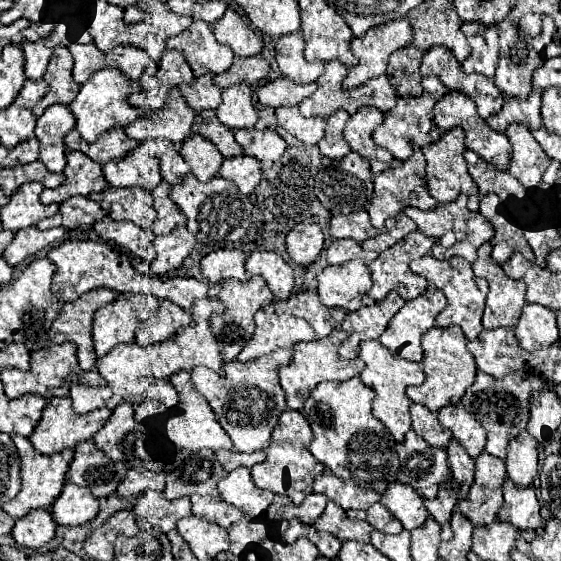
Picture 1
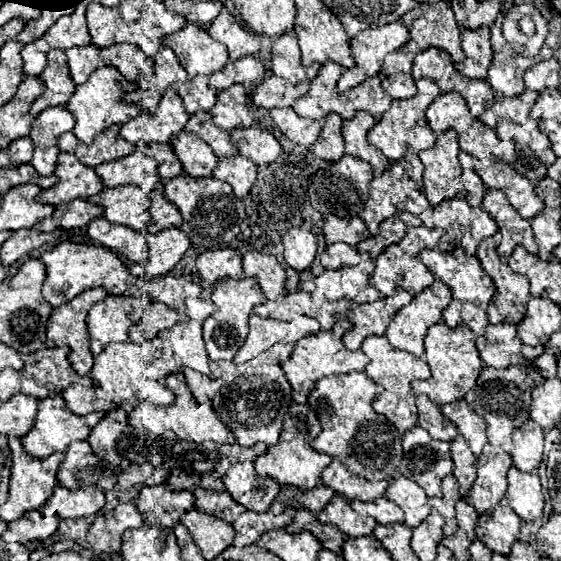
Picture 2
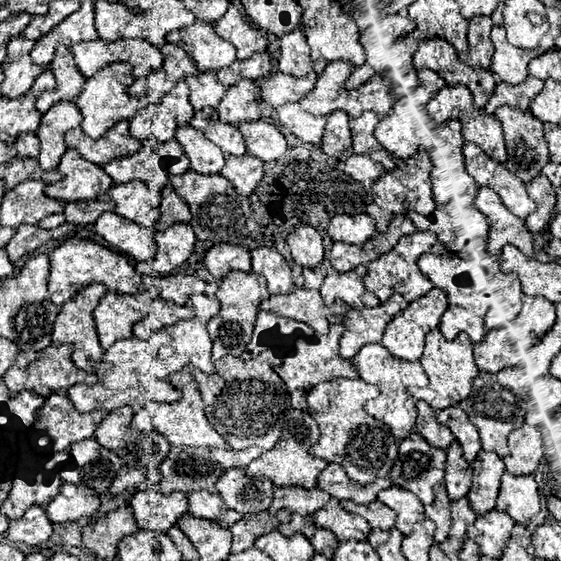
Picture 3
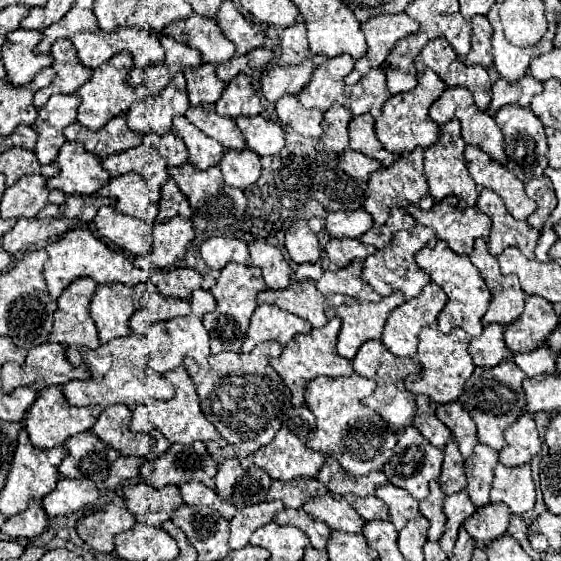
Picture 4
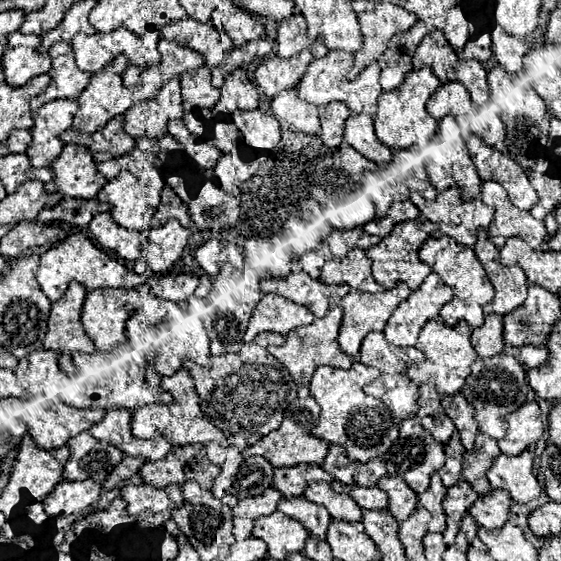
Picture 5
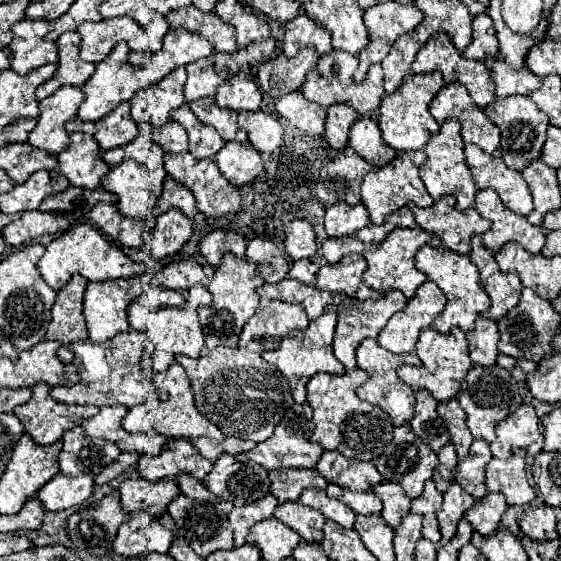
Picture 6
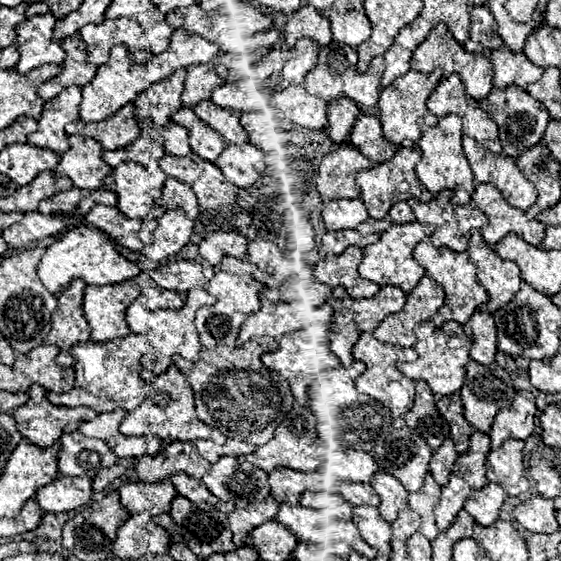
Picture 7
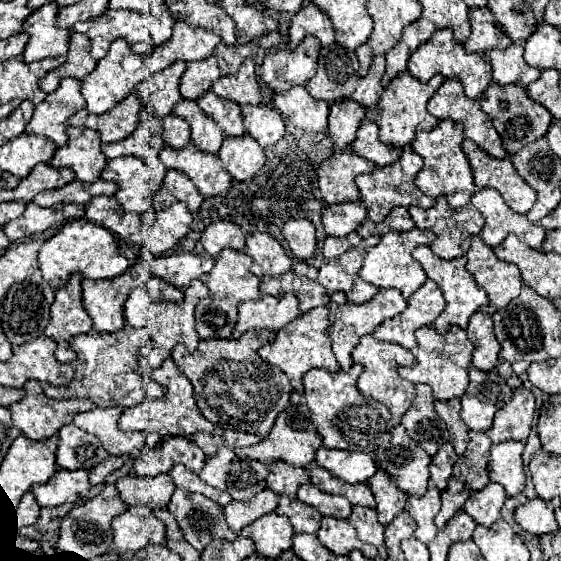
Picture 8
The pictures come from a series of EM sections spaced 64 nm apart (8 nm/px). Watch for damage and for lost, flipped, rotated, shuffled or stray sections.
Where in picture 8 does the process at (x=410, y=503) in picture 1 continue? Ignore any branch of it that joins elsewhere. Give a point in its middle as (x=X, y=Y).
(x=390, y=501)

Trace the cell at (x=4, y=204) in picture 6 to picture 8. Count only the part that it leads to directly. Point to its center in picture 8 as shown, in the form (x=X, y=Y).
(x=45, y=177)

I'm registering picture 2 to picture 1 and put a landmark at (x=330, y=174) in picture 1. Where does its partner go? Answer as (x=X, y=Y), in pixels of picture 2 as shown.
(x=325, y=178)

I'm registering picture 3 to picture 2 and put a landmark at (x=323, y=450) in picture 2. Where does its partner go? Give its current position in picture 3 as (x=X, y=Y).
(x=320, y=457)

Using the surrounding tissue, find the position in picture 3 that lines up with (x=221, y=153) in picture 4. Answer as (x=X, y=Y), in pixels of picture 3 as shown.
(x=223, y=156)

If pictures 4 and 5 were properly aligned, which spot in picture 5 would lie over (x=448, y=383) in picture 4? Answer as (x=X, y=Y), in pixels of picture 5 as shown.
(x=452, y=375)

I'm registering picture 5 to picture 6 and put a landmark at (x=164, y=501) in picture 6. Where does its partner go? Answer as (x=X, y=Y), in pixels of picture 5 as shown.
(x=168, y=504)

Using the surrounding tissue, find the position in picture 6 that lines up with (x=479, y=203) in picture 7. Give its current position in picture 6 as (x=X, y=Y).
(x=480, y=208)

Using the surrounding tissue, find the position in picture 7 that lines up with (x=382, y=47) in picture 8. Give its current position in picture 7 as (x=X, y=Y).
(x=381, y=42)

